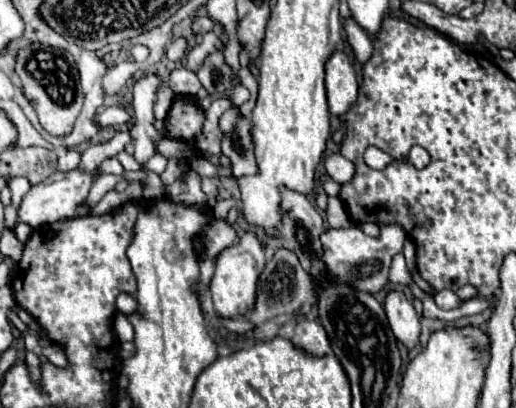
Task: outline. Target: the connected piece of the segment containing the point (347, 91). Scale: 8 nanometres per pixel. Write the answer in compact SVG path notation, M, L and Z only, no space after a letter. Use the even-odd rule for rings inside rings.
M334 51L326 61L326 93L330 113L340 117L354 103L358 95L358 81L354 65L346 51Z

